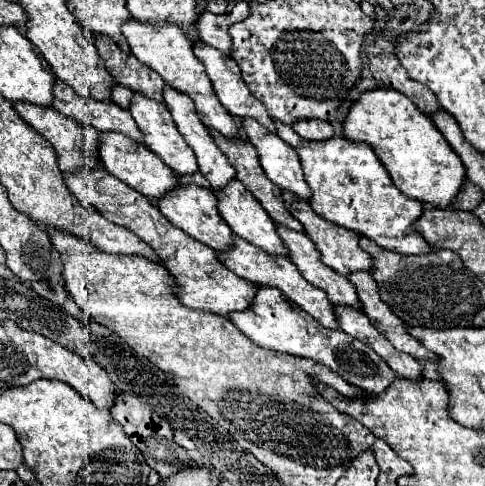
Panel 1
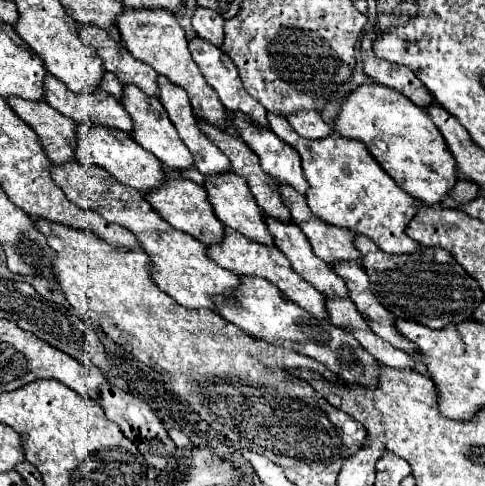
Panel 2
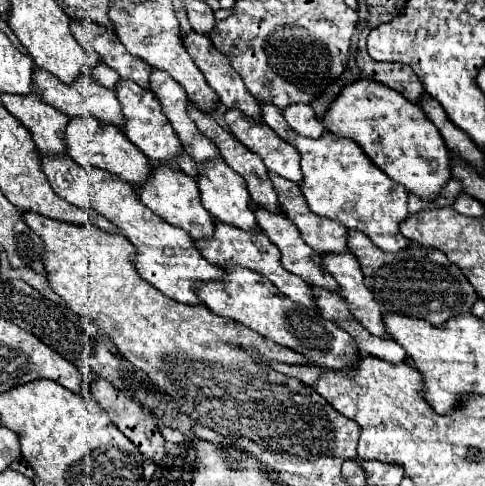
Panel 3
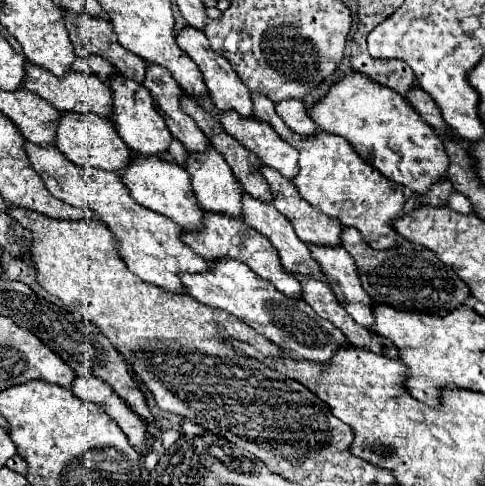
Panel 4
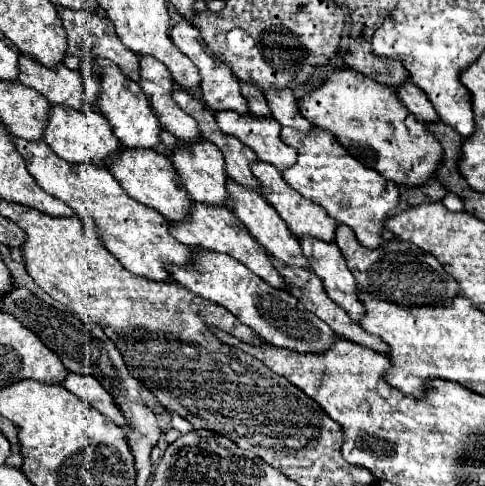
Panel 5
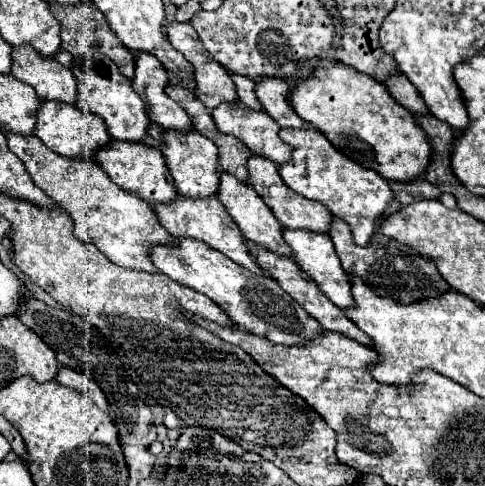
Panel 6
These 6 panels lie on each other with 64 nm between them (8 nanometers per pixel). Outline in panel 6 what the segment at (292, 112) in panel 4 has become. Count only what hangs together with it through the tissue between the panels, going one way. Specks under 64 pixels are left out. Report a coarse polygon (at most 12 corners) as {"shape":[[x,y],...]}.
{"shape":[[272,76],[254,86],[258,102],[280,126],[306,124],[288,102],[290,86]]}

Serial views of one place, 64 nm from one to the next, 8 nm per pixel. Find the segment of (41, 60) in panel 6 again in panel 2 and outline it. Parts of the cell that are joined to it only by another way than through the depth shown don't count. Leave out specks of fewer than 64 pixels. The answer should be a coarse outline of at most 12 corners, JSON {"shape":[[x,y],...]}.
{"shape":[[44,76],[44,102],[72,118],[132,132],[124,106],[108,92],[74,94]]}

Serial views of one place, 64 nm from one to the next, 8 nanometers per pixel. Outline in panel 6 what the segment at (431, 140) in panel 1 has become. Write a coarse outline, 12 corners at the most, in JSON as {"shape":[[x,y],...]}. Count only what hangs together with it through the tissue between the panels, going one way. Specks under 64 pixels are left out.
{"shape":[[318,64],[294,112],[386,180],[424,174],[430,144],[384,84]]}

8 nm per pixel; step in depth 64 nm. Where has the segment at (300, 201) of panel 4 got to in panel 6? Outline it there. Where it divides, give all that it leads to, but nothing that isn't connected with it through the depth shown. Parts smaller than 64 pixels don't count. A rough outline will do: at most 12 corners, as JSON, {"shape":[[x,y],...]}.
{"shape":[[248,158],[248,184],[286,228],[328,230],[324,204],[286,188],[272,160]]}

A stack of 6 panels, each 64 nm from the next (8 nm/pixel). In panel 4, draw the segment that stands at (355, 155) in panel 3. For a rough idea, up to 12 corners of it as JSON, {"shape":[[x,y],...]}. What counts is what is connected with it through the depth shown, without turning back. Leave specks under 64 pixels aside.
{"shape":[[336,134],[300,136],[300,196],[370,248],[396,244],[404,186]]}

